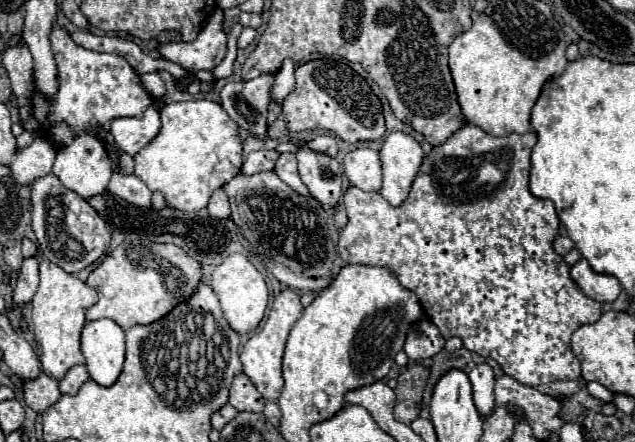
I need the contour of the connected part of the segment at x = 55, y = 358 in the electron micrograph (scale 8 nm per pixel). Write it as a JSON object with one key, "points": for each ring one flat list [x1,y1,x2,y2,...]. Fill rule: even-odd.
{"points":[[42,260,40,262,40,286,32,300,32,322,36,336,36,354,40,358,42,370,52,378,62,378,68,368,84,364,80,352,80,330,84,326,84,312,96,304,98,294,92,286,82,282,78,276,64,272,60,266]]}

